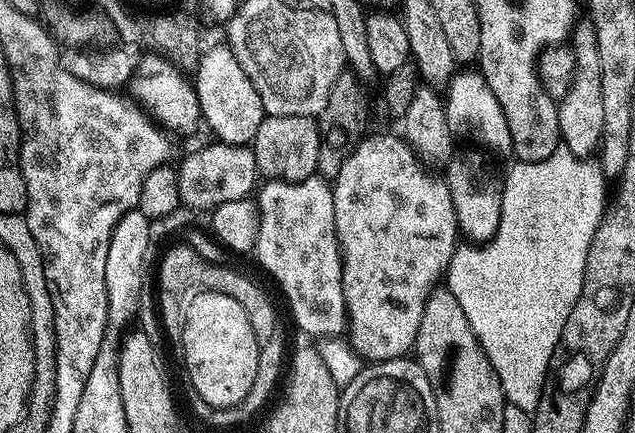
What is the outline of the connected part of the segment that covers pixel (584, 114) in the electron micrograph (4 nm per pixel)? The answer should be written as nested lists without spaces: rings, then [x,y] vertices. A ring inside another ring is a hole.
[[[578,19],[571,33],[571,47],[574,52],[573,80],[557,106],[561,142],[576,156],[587,158],[598,151],[603,130],[603,78],[599,70],[599,46],[592,19]]]

